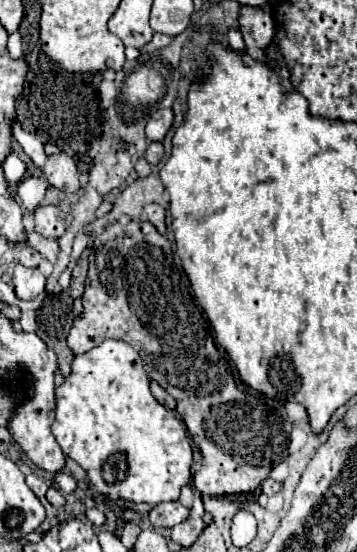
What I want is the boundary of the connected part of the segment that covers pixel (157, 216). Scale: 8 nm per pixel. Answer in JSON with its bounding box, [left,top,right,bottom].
[144,204,166,234]

